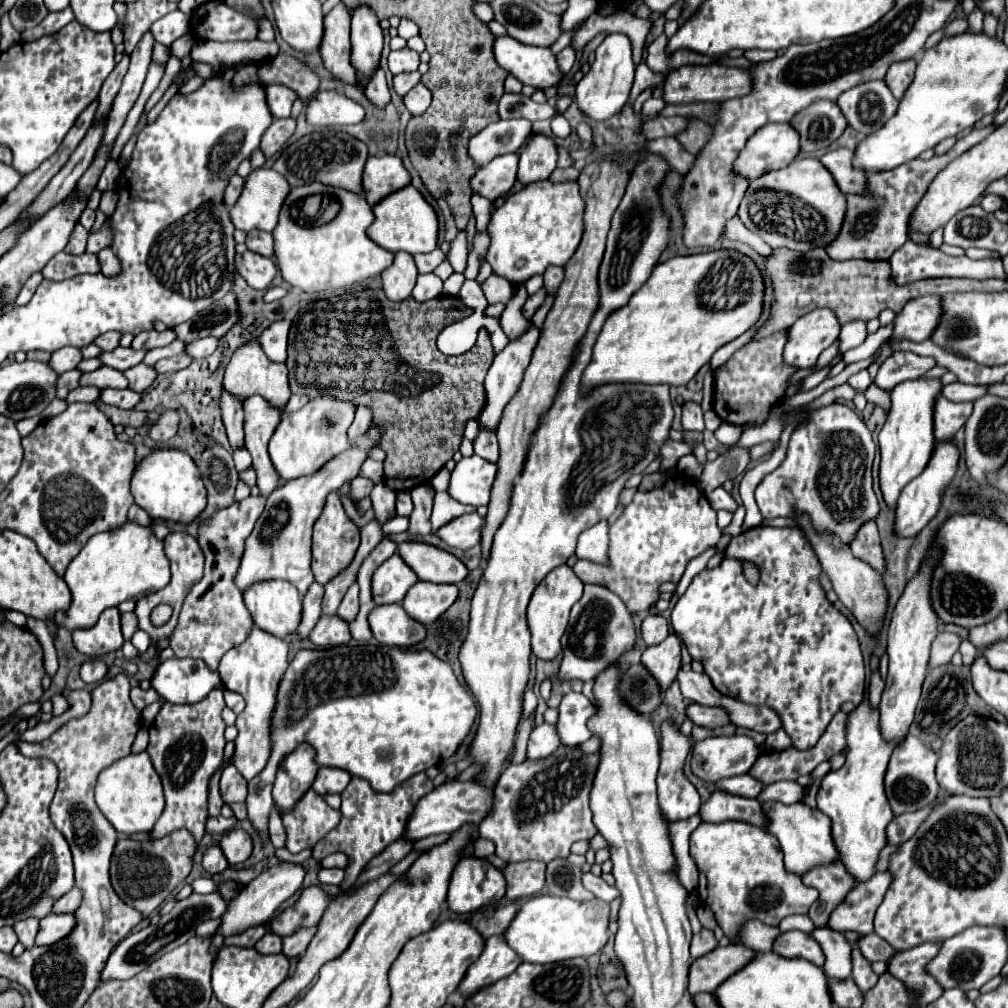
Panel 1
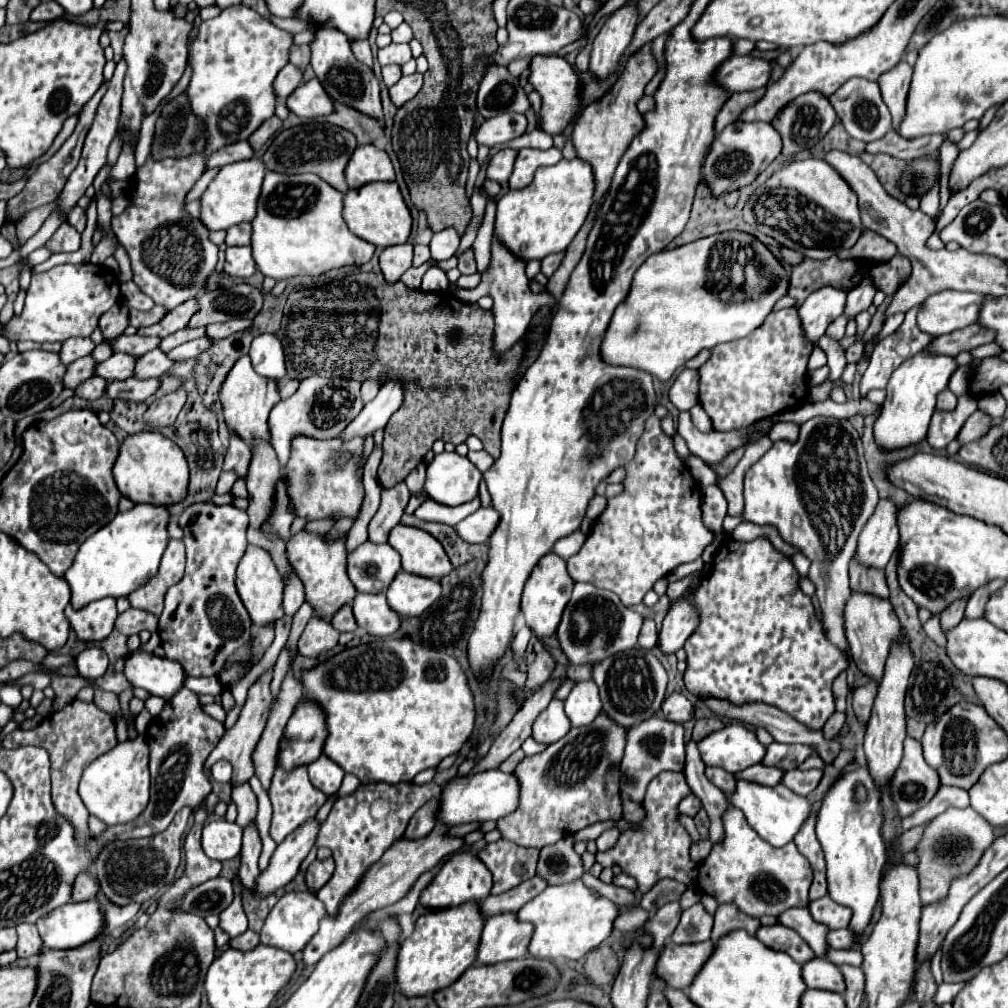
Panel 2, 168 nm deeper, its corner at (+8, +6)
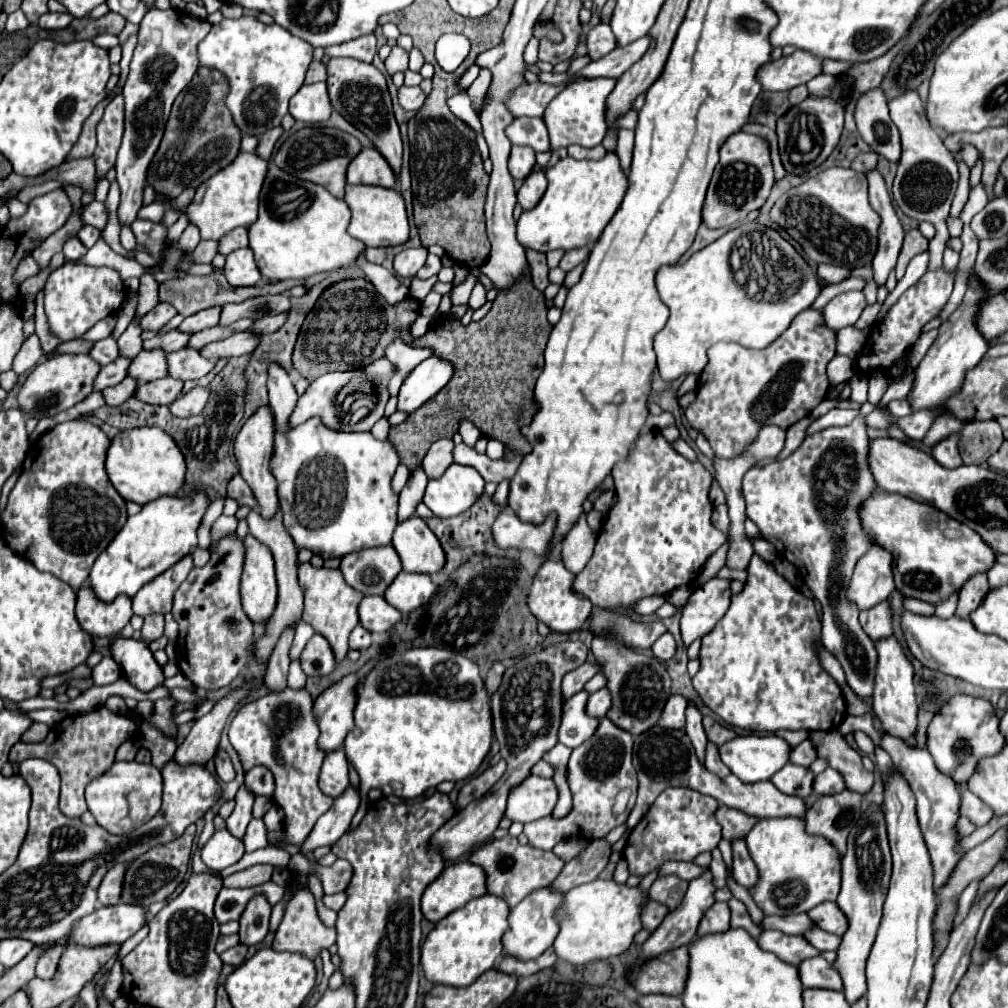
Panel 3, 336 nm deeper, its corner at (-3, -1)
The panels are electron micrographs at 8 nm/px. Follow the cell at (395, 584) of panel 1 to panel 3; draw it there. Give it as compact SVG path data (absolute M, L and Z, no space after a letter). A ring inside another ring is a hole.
M378 546L360 552L350 552L340 560L344 582L354 590L368 594L384 594L390 582L400 574L402 564L392 546Z

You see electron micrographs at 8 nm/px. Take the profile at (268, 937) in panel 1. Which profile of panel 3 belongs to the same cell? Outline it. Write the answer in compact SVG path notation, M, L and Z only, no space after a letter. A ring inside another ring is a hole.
M238 944L238 946L234 946L234 948L226 950L226 952L222 952L222 954L220 954L220 960L222 960L224 964L240 966L240 964L244 962L244 956L246 956L246 952L248 952L248 946L242 946L242 944Z

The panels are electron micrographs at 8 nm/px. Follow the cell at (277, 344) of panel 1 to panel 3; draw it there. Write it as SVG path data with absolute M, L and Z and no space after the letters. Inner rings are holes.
M270 364L268 372L268 406L272 408L274 424L276 424L276 448L272 456L272 476L276 476L278 504L282 510L282 524L286 532L292 536L298 550L306 548L312 554L320 554L326 558L340 558L350 552L358 552L364 548L390 544L392 532L396 528L396 508L398 494L392 490L392 476L400 464L400 456L396 446L386 440L376 440L370 432L334 432L322 420L306 420L296 428L288 428L288 416L296 406L296 390L290 374L278 364Z

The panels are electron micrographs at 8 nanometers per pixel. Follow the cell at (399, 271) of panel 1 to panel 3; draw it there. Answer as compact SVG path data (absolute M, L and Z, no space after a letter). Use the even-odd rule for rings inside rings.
M424 246L418 248L406 248L394 258L394 270L402 278L412 278L426 262L428 250Z

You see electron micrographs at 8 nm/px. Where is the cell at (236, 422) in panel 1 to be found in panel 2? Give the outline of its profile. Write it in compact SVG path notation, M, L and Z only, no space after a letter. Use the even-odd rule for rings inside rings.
M233 431L229 433L229 449L225 455L225 463L223 469L235 469L239 477L245 477L247 467L249 467L249 459L251 459L251 449L247 447L245 441L241 441Z

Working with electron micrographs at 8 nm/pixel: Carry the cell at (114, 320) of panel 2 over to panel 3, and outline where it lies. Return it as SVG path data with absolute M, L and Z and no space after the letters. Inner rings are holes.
M158 304L154 310L150 310L142 320L140 320L140 326L144 330L154 330L154 332L160 332L172 318L176 316L176 308L172 308L172 304Z

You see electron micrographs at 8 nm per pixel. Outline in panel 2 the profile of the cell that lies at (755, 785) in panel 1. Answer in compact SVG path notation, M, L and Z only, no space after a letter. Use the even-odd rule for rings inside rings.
M757 763L757 765L751 765L749 769L737 773L735 779L753 781L753 783L759 783L759 785L777 785L781 775L783 775L781 769L773 769L773 767L765 767L761 763Z

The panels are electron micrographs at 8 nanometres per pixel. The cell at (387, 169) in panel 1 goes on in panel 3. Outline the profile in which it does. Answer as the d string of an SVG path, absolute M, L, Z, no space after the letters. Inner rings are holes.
M362 148L356 158L352 158L352 164L348 164L346 172L348 184L374 184L384 188L396 188L396 176L392 168L384 162L382 154L374 148Z

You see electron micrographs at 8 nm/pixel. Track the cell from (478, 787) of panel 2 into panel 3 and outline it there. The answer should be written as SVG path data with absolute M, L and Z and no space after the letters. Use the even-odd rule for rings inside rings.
M530 776L524 784L516 786L508 796L506 818L512 822L534 822L538 818L550 816L558 802L558 788L552 778Z

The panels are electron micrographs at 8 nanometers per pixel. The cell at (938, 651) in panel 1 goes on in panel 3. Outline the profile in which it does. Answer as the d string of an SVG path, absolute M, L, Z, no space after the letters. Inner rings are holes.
M982 572L980 576L972 576L972 580L968 580L968 584L964 584L964 588L960 590L960 600L958 600L956 614L962 616L962 618L968 618L972 608L980 606L980 602L988 594L988 590L990 590L990 586L988 586L986 572Z

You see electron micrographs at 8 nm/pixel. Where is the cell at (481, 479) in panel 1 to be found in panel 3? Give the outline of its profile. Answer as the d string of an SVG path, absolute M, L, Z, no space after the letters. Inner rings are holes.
M452 464L440 478L428 482L424 504L438 518L452 518L468 510L482 492L484 480L474 468Z

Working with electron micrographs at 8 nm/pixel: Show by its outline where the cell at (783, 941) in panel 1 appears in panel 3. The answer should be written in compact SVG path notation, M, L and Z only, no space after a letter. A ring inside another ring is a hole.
M764 930L758 938L758 946L766 952L776 954L780 960L798 966L804 958L816 956L818 950L812 948L804 936L788 936L780 930Z

